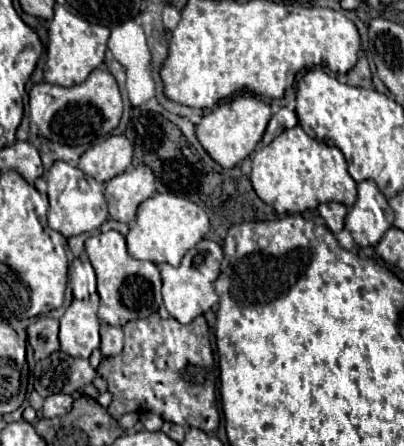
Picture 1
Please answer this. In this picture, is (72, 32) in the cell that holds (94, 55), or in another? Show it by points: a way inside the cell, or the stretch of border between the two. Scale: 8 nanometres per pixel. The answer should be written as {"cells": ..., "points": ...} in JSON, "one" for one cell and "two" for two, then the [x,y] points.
{"cells":"one","points":[[93,55]]}

